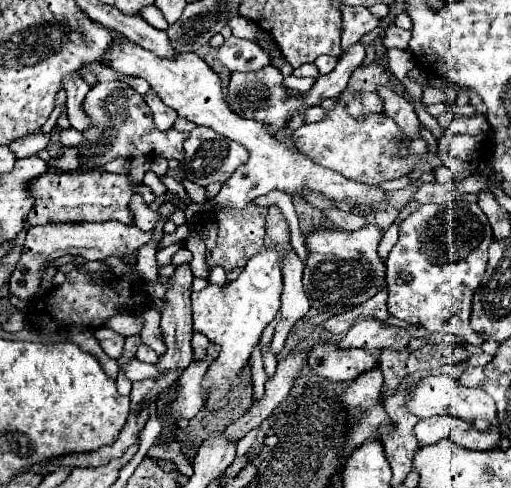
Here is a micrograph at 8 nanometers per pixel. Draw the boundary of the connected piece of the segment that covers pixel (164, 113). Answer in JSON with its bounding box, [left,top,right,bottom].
[144,90,178,130]

